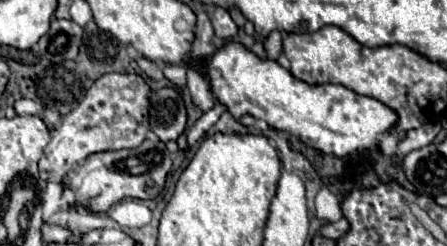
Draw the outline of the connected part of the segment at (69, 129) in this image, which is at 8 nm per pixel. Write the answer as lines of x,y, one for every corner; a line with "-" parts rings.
105,74
99,80
95,80
95,84
85,94
81,104
75,110
71,110
65,116
61,128
55,130
51,142
47,144
39,160
39,174
47,181
47,188
43,194
45,218
53,216
63,206
75,202
75,194
71,194
71,190
63,190
62,184
71,168
79,166
79,162
85,162
87,156
95,152
135,148
145,140
145,134
149,130
147,114
149,114
149,86
141,76

